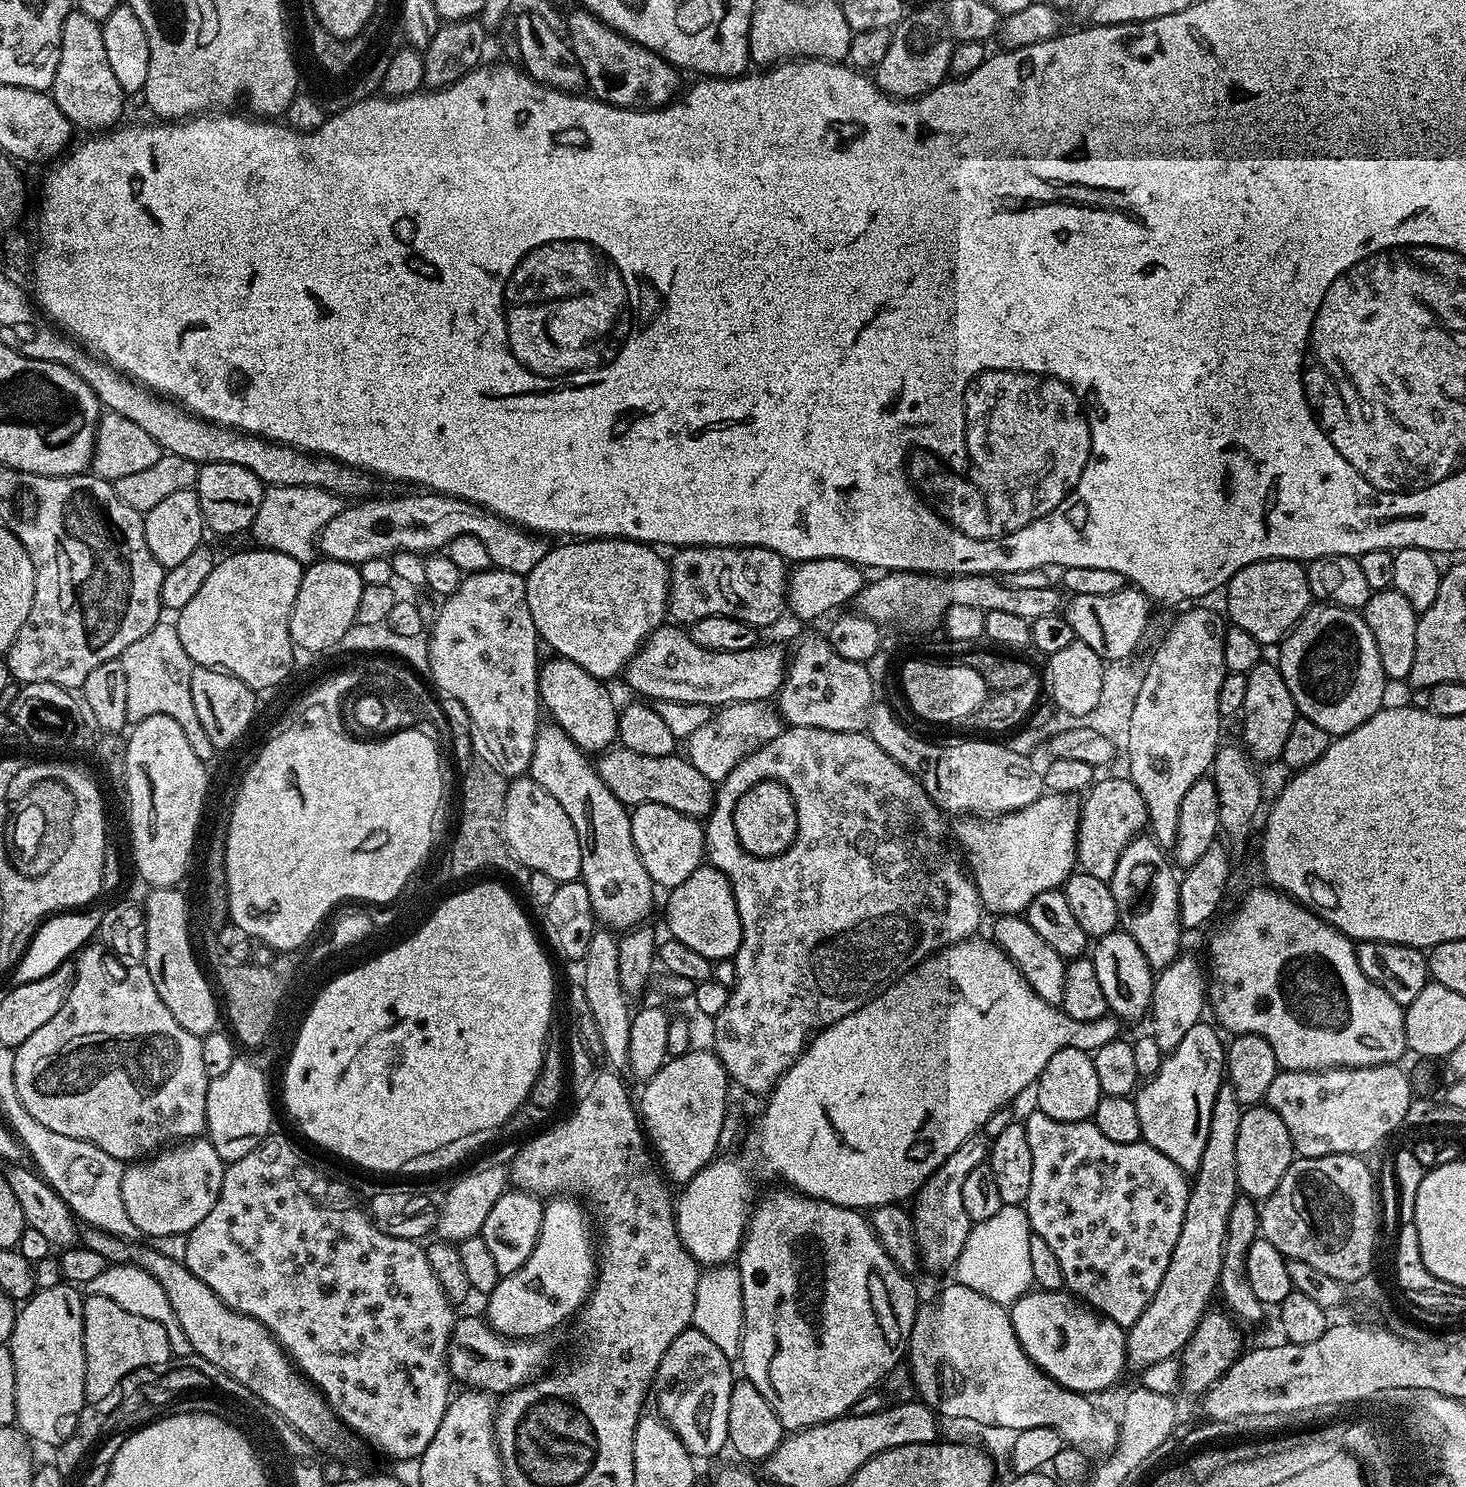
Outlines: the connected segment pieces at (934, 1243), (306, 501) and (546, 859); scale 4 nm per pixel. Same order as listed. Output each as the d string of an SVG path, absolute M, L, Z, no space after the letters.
M977 1134L966 1138L954 1154L930 1174L930 1178L922 1185L914 1197L911 1205L914 1234L916 1235L916 1248L920 1251L920 1263L923 1271L944 1272L955 1269L958 1258L962 1254L962 1246L970 1234L974 1221L966 1214L962 1203L962 1186L966 1182L966 1174L974 1170L974 1166L985 1163L990 1156L990 1144L983 1135Z
M272 486L265 491L262 506L258 506L258 514L252 523L250 536L256 539L253 541L261 548L273 548L276 552L290 554L290 558L308 562L313 559L314 549L320 539L320 531L330 522L330 518L334 518L340 513L341 507L341 497L337 496L335 492L328 492L324 488L278 488Z
M531 775L515 777L506 790L506 810L504 811L504 837L508 849L515 856L519 864L525 864L529 873L537 871L565 884L571 880L581 879L582 846L578 842L578 830L574 830L574 822L570 822L570 814L558 806L554 794L546 794L538 782L534 782Z

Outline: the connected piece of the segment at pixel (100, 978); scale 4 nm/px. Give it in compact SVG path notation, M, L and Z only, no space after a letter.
M85 946L81 948L75 957L76 979L72 982L72 989L68 991L66 1002L62 1002L62 1010L41 1026L22 1042L16 1049L14 1058L14 1082L18 1086L18 1098L42 1126L54 1130L54 1134L66 1134L66 1138L78 1138L106 1150L115 1160L121 1162L136 1162L173 1142L183 1142L205 1135L208 1123L206 1122L206 1090L208 1089L208 1075L202 1066L201 1037L190 1034L174 1022L174 1014L166 1010L166 1002L158 998L158 990L154 990L154 982L150 978L148 969L143 964L133 964L121 980L111 980L104 973L105 953L99 947Z

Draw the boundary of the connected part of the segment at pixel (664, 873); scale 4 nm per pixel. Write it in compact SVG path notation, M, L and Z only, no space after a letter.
M637 804L631 809L630 815L634 846L653 885L660 887L661 884L664 890L682 886L682 882L686 882L686 878L690 878L690 874L701 867L706 856L705 829L701 821L694 816L678 814L678 810L670 810L670 806L661 804Z

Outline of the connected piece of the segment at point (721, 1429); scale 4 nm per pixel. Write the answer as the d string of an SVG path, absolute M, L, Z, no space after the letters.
M693 1327L678 1334L678 1338L670 1342L666 1354L662 1354L662 1362L658 1366L654 1381L654 1400L656 1396L657 1402L660 1403L659 1415L672 1428L674 1434L681 1440L682 1446L693 1457L716 1456L728 1444L730 1390L734 1383L732 1367L734 1367L733 1361L728 1360L726 1354L722 1354L722 1350L718 1350L718 1346L714 1346L710 1338L706 1338L706 1334Z

